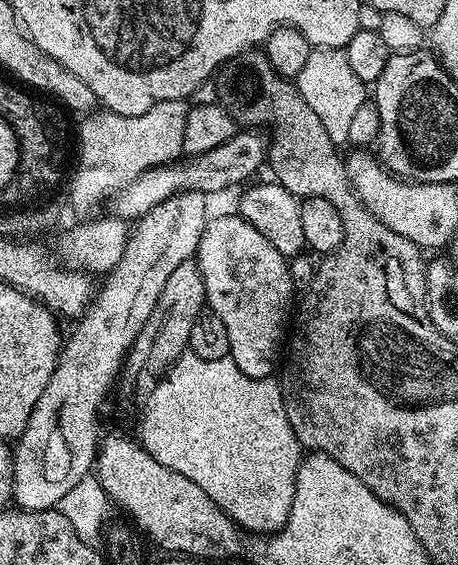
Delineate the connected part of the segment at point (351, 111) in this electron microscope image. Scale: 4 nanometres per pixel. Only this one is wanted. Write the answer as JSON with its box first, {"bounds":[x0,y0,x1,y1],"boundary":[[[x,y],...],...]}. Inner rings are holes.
{"bounds":[294,48,366,147],"boundary":[[[313,48],[310,59],[306,59],[302,71],[294,79],[302,99],[314,107],[318,119],[322,119],[322,127],[326,127],[326,135],[337,147],[343,146],[348,140],[349,126],[358,107],[362,107],[366,100],[366,83],[354,75],[354,67],[350,67],[344,49]]]}

